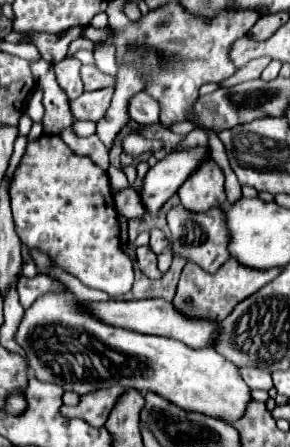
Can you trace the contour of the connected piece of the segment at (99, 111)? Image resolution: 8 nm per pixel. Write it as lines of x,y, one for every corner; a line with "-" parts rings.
102,88
102,90
96,90
96,92
84,92
80,98
76,98
70,104
74,120
92,120
92,122
100,120
106,114
108,106
110,106
112,94
114,94
114,88

